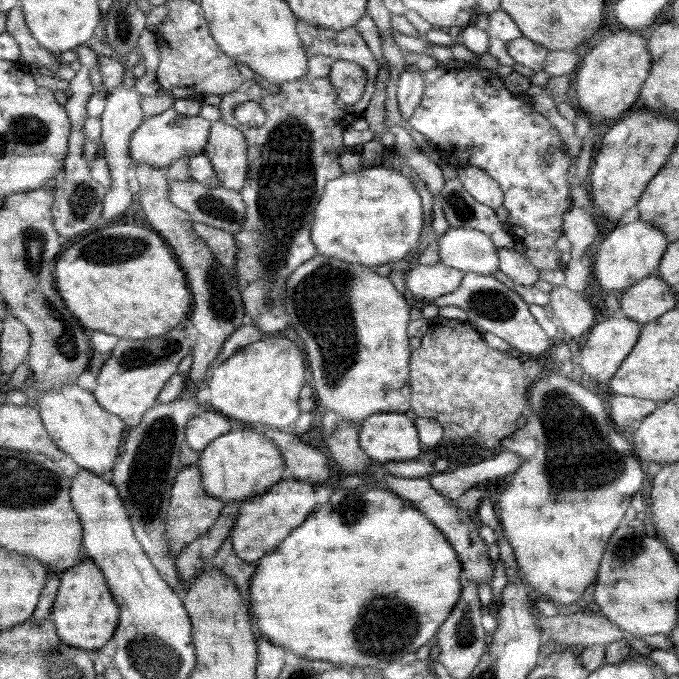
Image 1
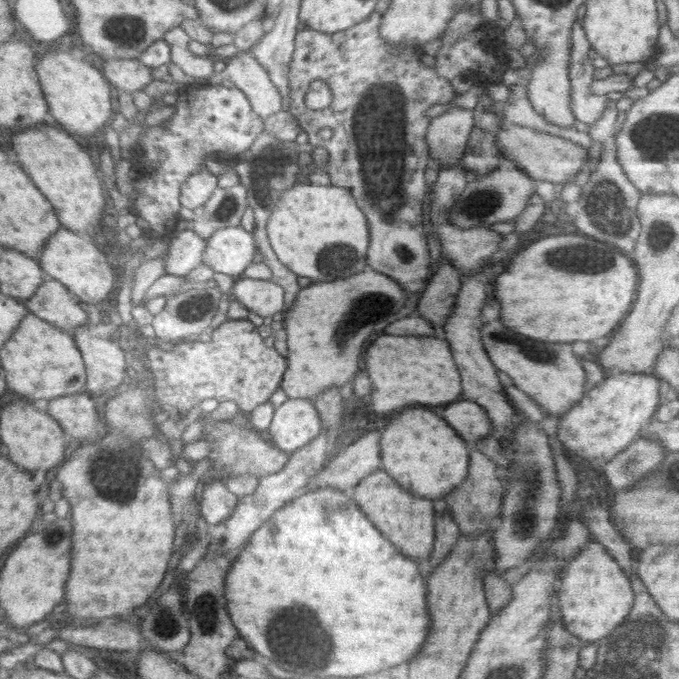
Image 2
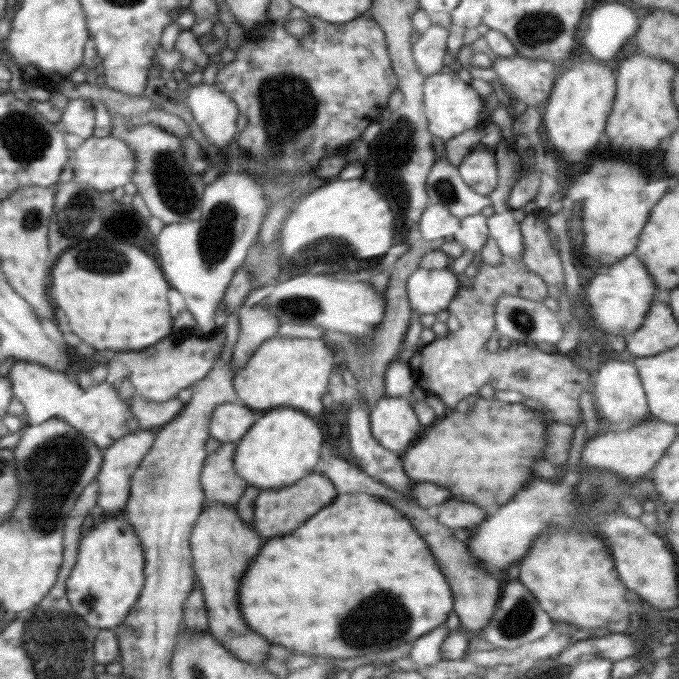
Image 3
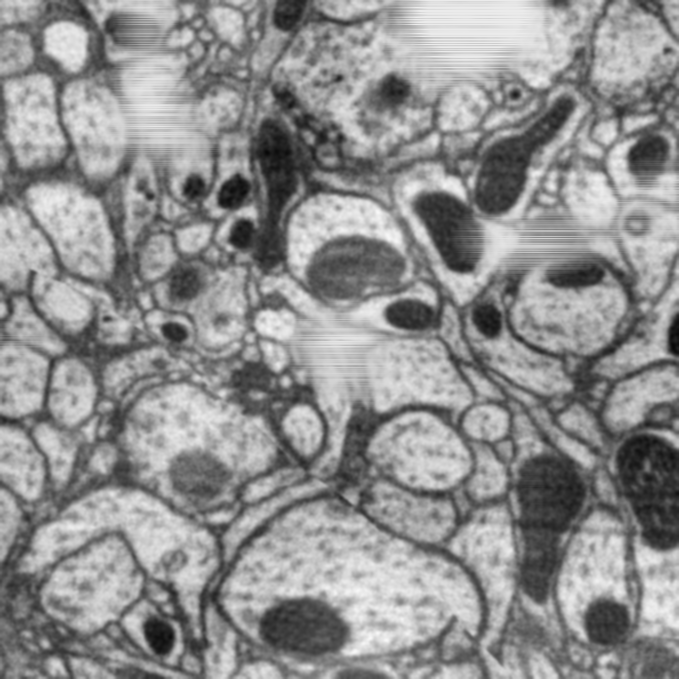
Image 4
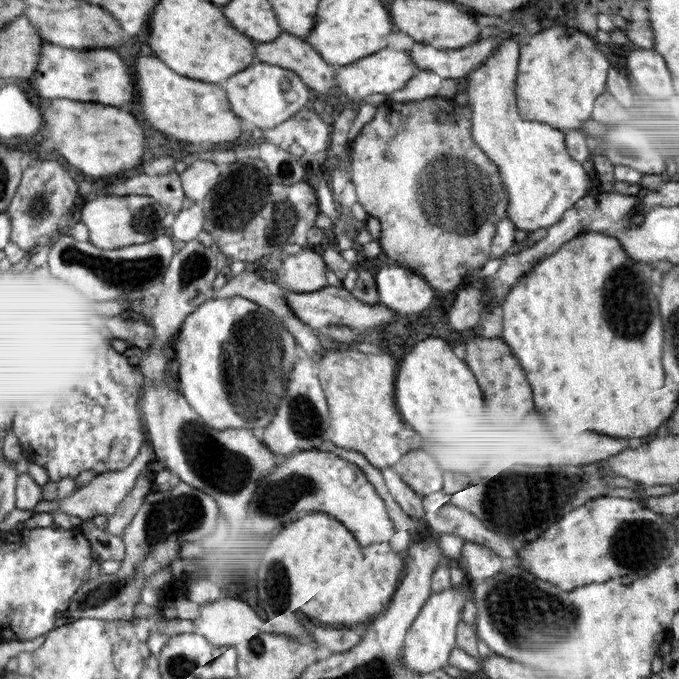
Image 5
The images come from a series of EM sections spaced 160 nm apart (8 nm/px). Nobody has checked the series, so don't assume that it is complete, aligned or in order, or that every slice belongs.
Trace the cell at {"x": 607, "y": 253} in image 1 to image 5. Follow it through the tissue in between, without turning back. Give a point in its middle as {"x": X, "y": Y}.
{"x": 263, "y": 95}

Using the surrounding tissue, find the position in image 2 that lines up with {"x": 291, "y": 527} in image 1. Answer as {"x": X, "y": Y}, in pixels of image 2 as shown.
{"x": 379, "y": 528}

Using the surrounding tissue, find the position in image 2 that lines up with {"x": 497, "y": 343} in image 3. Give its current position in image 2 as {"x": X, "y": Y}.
{"x": 207, "y": 342}

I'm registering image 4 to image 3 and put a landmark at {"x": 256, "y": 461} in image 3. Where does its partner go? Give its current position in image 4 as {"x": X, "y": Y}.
{"x": 455, "y": 470}

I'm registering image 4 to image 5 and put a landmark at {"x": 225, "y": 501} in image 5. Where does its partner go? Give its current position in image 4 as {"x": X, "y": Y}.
{"x": 484, "y": 230}

